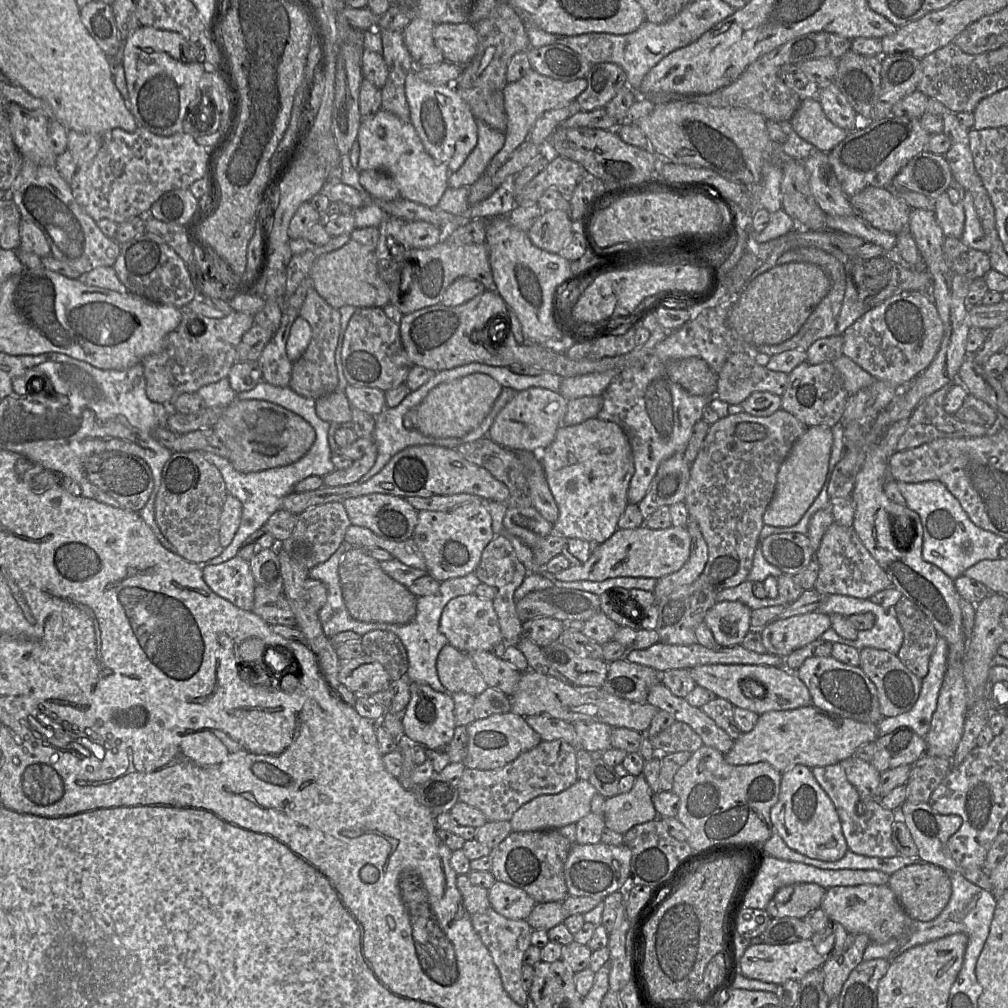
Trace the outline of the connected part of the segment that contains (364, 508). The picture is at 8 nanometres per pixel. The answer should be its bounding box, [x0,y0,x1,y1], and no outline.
[342,493,418,541]

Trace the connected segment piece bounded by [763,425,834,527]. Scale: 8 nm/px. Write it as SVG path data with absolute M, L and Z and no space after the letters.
M816 425L795 441L779 468L774 496L763 514L765 525L789 527L801 520L825 483L833 440L831 427Z

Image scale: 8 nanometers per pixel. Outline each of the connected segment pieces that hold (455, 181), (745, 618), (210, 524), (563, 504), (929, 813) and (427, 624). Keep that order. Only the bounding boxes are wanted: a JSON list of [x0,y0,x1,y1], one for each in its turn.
[[448,120,505,187],[704,601,751,647],[155,451,227,563],[539,417,635,544],[897,801,992,891],[379,572,481,692]]

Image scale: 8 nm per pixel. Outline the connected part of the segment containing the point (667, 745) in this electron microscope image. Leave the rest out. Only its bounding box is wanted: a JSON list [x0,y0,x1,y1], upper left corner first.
[649,721,703,755]

